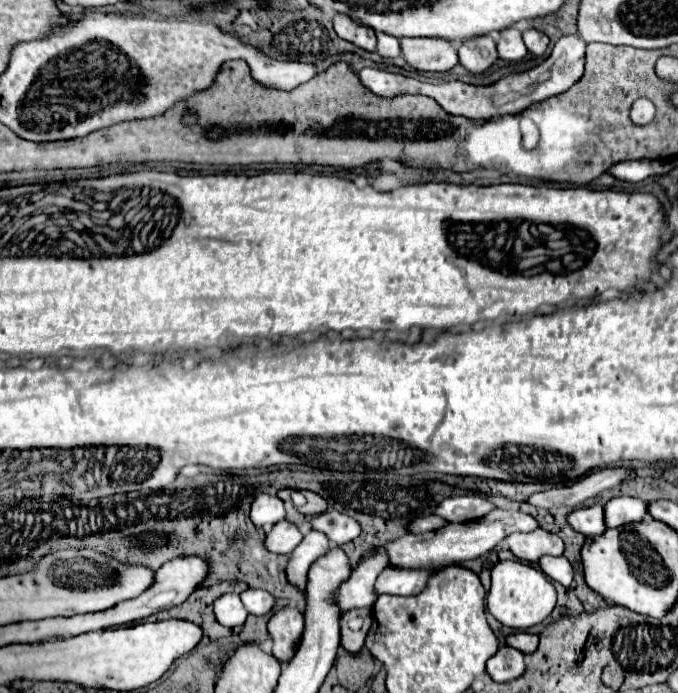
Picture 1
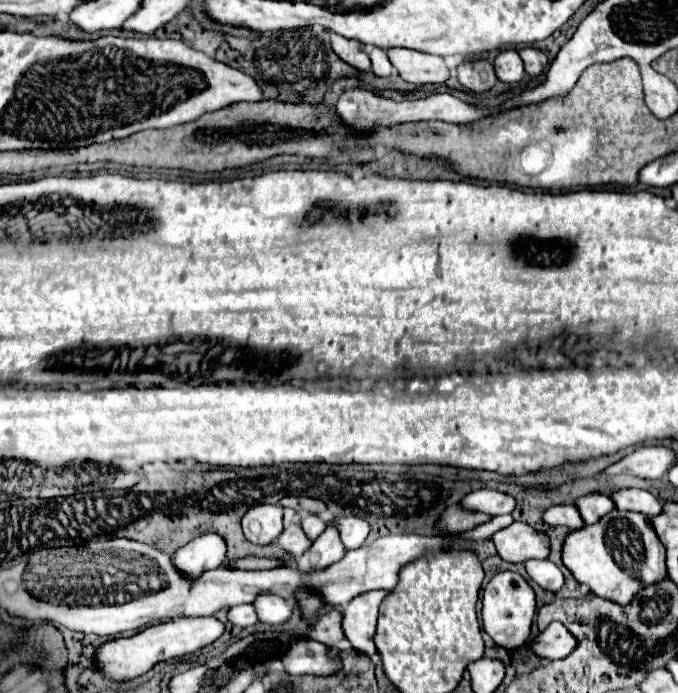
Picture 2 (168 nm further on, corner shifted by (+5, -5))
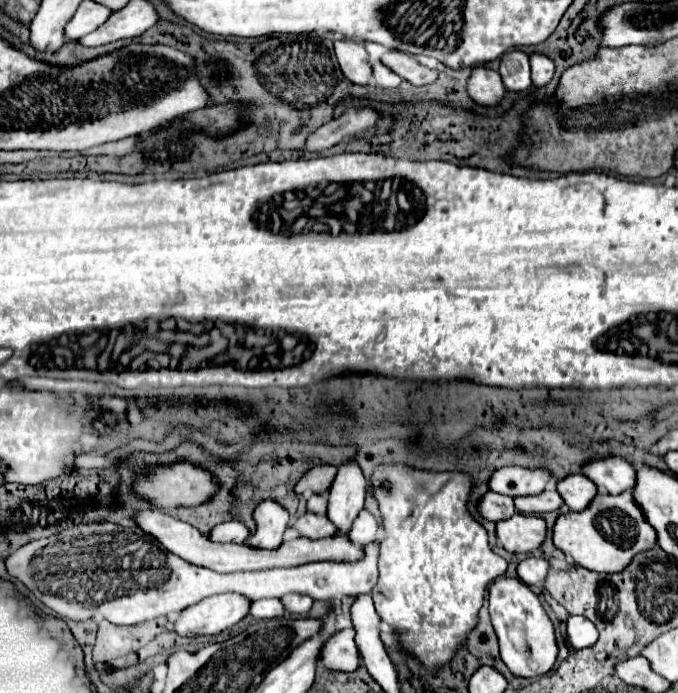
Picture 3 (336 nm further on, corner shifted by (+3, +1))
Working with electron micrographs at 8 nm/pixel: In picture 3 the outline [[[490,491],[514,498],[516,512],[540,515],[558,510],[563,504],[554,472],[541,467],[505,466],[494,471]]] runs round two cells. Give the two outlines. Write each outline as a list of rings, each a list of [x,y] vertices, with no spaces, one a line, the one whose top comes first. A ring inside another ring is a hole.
[[[505,466],[494,471],[489,480],[490,491],[516,497],[536,495],[555,481],[554,472],[541,467]]]
[[[552,481],[546,489],[536,495],[519,495],[514,497],[514,504],[516,512],[527,515],[540,515],[558,510],[564,504],[564,501],[557,491],[555,481]]]

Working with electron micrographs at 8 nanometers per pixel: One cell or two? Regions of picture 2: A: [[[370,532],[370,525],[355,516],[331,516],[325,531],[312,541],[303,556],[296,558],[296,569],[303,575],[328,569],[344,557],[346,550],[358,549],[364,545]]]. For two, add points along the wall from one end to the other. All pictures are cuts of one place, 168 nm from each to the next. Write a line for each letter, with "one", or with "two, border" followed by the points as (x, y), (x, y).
A: two, border (330, 522), (336, 530), (340, 542), (346, 549)

